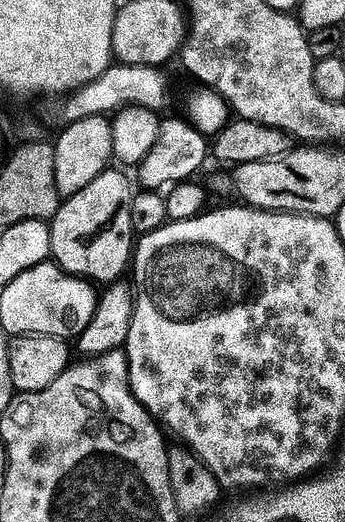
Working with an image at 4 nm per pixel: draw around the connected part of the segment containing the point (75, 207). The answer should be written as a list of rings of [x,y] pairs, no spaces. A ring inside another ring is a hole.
[[[110,168],[105,170],[99,176],[95,176],[95,180],[91,180],[91,184],[87,184],[81,192],[75,192],[75,196],[71,196],[64,203],[63,218],[65,214],[65,223],[62,226],[57,224],[50,225],[51,232],[51,248],[53,249],[51,258],[61,269],[69,274],[74,274],[76,278],[83,278],[90,284],[112,284],[120,282],[126,277],[127,269],[130,267],[131,259],[134,255],[135,247],[135,231],[132,225],[125,226],[109,226],[112,222],[117,222],[133,205],[133,195],[135,187],[129,183],[129,178],[120,169]]]

